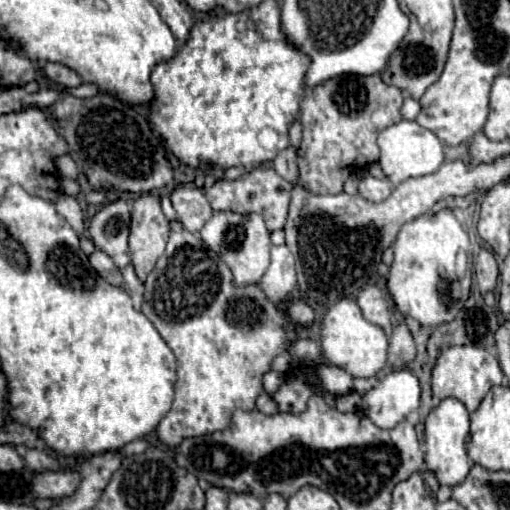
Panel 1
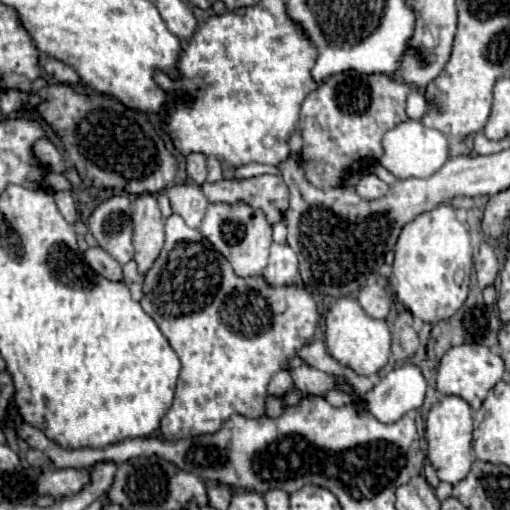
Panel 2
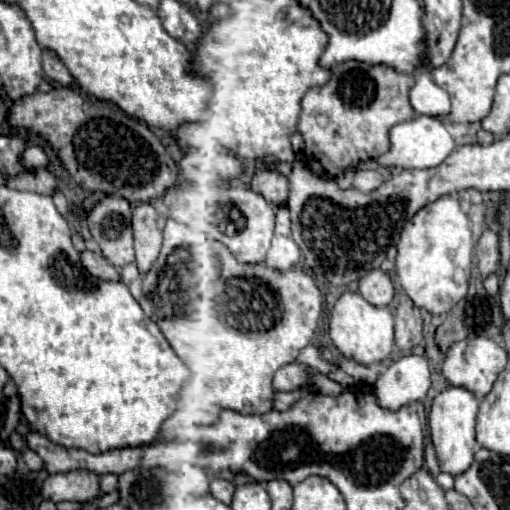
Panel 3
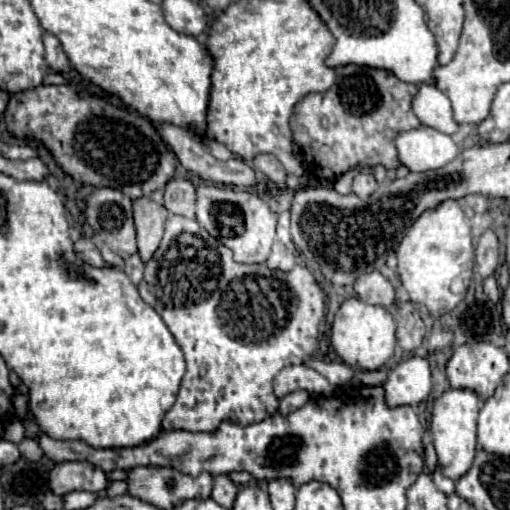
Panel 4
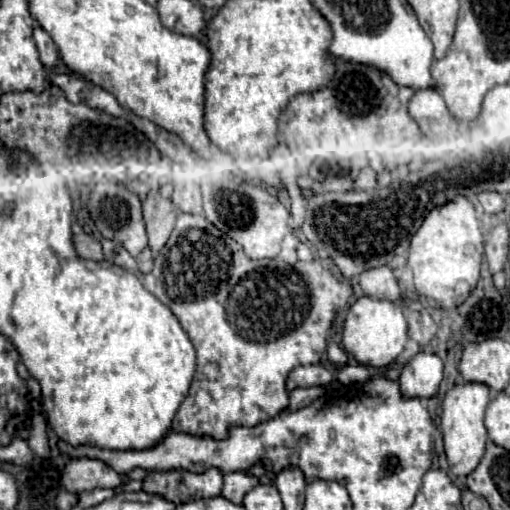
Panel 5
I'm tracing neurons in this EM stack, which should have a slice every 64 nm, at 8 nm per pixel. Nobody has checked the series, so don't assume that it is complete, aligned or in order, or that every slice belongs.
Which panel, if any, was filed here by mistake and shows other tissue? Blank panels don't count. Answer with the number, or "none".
none

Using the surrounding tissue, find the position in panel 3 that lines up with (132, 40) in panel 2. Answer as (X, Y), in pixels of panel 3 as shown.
(131, 46)

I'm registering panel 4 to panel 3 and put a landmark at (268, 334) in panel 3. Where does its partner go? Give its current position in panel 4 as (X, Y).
(267, 340)

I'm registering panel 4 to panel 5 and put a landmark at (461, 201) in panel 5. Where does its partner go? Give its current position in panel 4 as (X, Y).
(453, 202)

